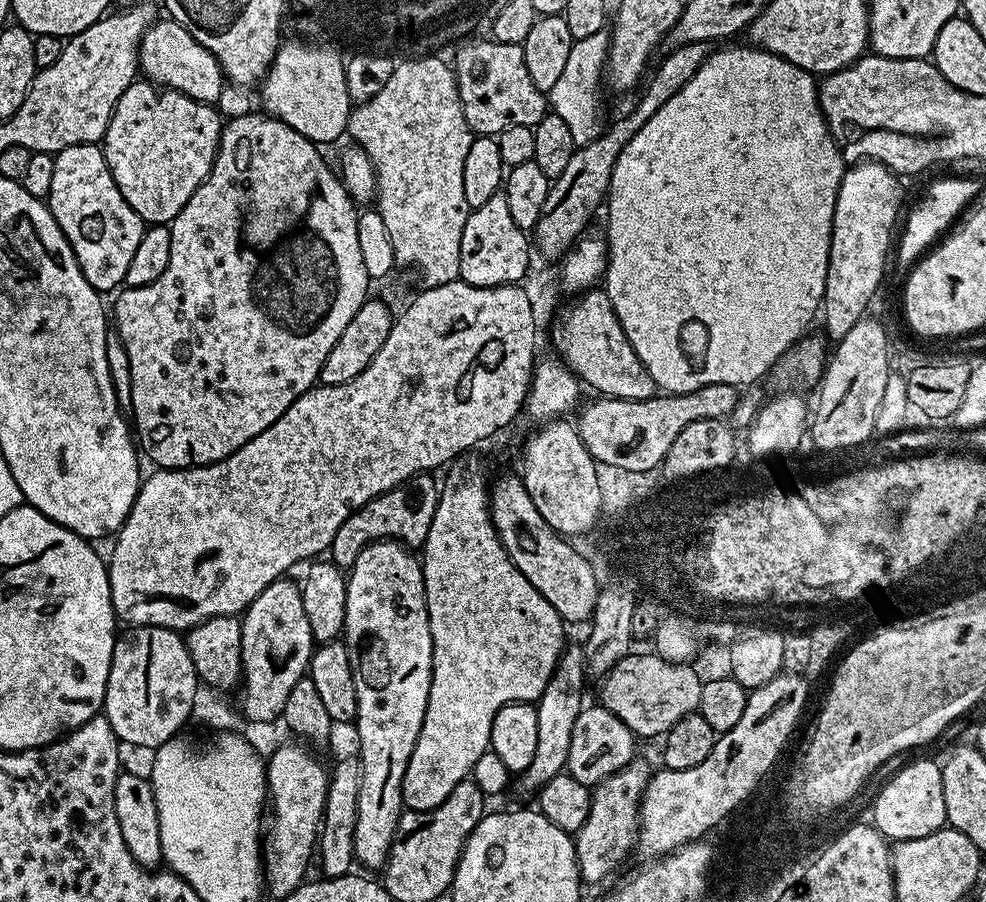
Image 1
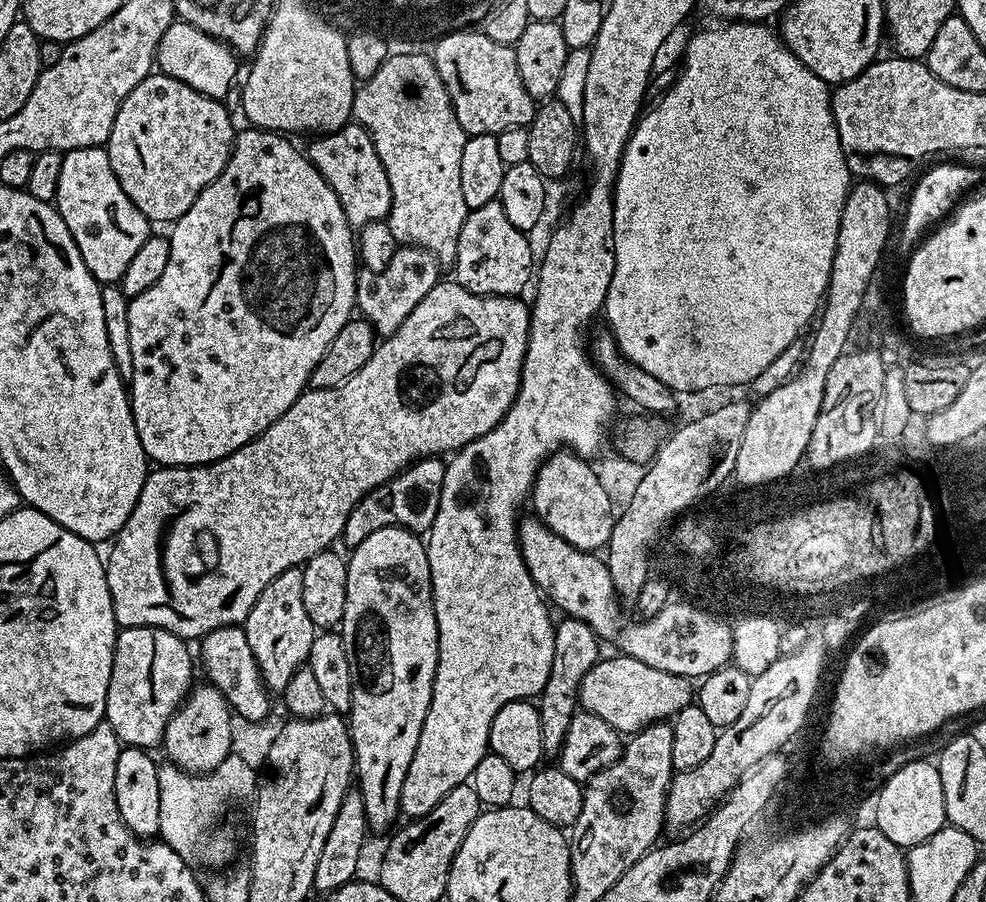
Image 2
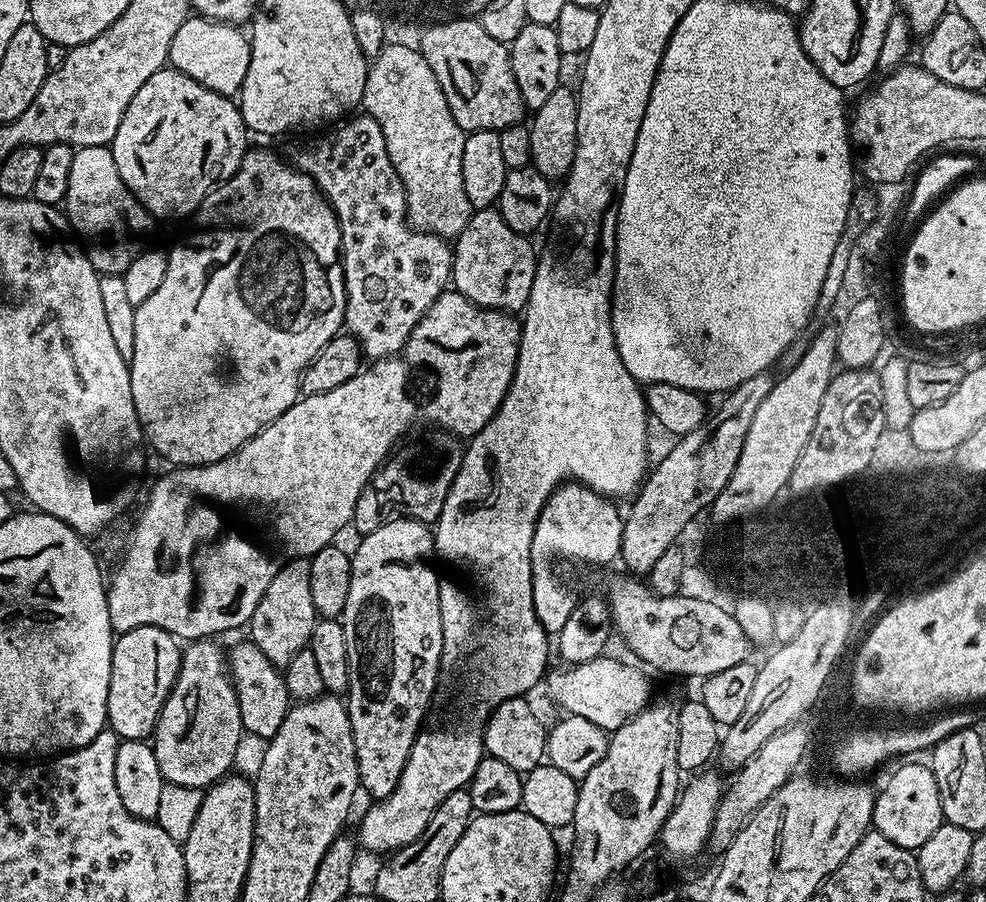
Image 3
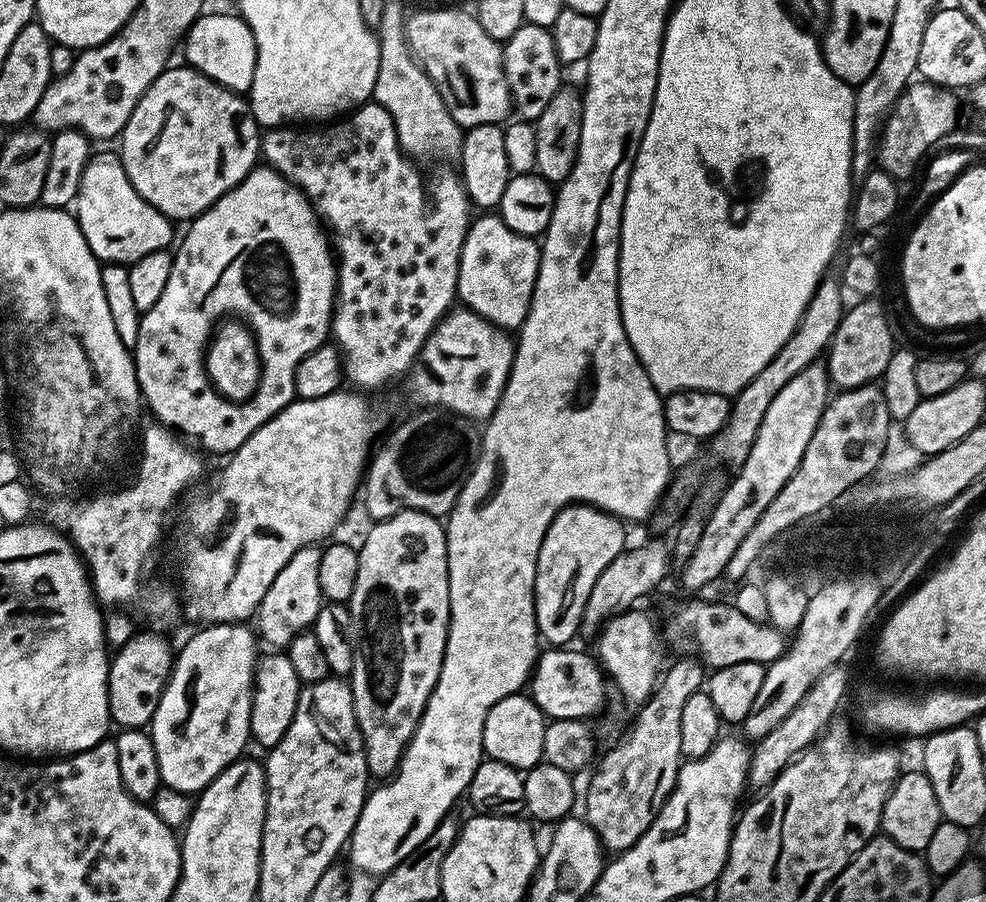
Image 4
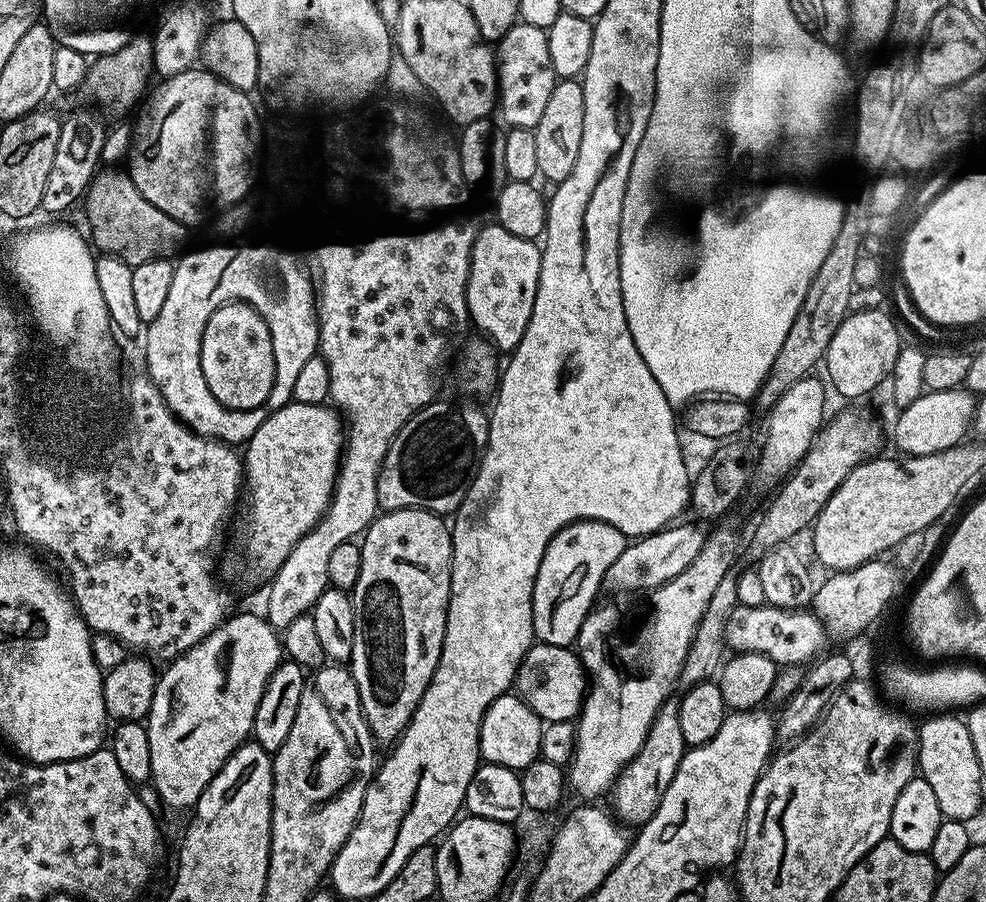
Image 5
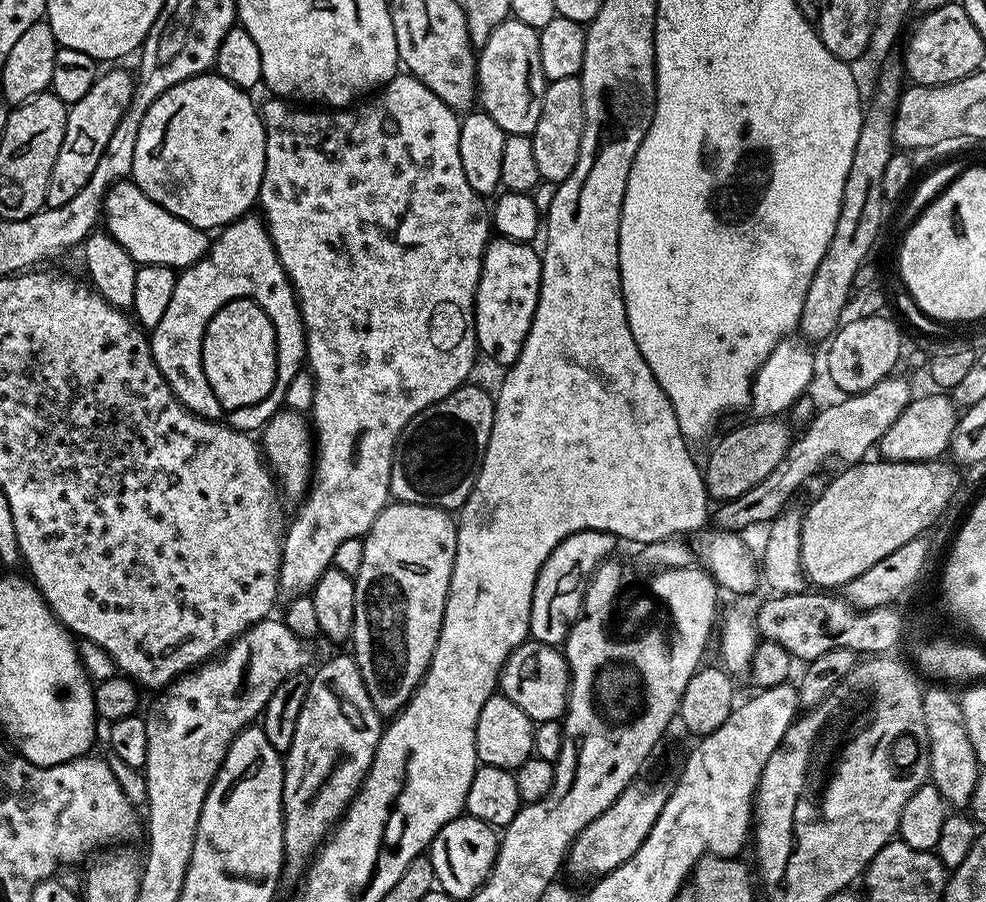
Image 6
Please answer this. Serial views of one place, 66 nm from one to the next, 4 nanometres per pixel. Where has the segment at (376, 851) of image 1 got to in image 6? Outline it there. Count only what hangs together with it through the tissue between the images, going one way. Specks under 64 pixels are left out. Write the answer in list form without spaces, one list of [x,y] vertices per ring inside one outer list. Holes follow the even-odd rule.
[[[392,502],[383,508],[378,518],[374,518],[374,526],[370,526],[368,535],[363,537],[362,570],[358,570],[354,577],[356,589],[350,652],[356,658],[366,690],[370,690],[370,702],[374,702],[381,717],[391,718],[406,707],[438,646],[456,557],[456,525],[451,511],[425,504]]]

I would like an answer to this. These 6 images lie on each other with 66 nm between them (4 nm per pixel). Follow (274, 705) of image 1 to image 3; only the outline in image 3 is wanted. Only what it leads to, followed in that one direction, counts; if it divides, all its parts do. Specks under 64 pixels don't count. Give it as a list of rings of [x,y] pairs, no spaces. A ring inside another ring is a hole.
[[[290,560],[278,570],[278,574],[274,574],[270,586],[266,586],[266,594],[262,594],[262,602],[258,602],[258,610],[254,610],[250,621],[250,639],[272,664],[283,666],[298,654],[298,650],[309,647],[317,619],[314,602],[310,599],[308,560]]]

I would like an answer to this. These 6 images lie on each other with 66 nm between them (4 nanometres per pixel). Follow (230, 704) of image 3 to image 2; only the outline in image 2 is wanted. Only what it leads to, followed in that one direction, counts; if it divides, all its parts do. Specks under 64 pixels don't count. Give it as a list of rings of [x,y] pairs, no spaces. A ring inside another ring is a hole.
[[[207,682],[201,684],[201,688],[199,686],[193,687],[188,695],[184,697],[184,703],[177,708],[175,714],[170,718],[162,741],[162,749],[164,748],[165,754],[168,755],[165,757],[171,763],[175,764],[177,768],[183,768],[186,772],[197,774],[213,772],[232,751],[230,720],[233,712],[228,707],[226,698],[213,684]]]

